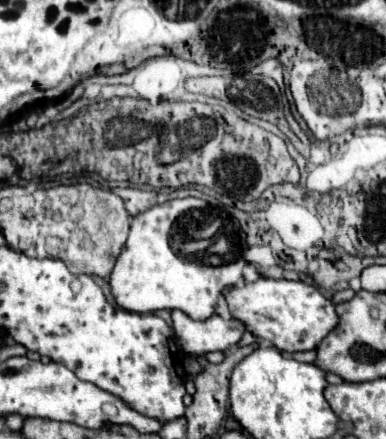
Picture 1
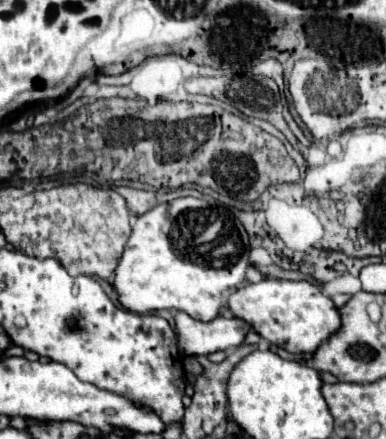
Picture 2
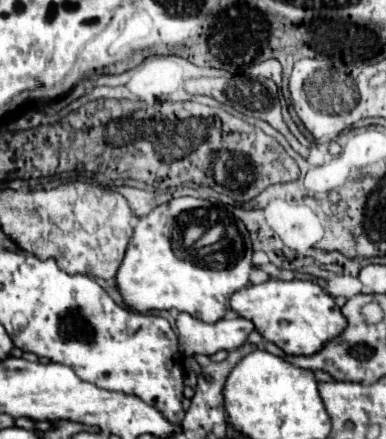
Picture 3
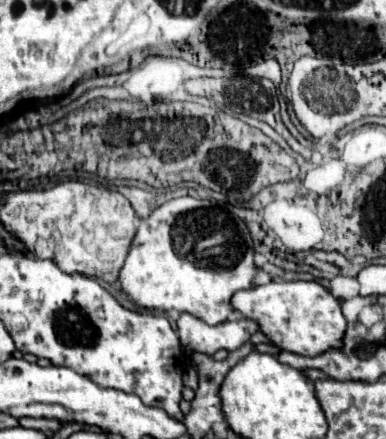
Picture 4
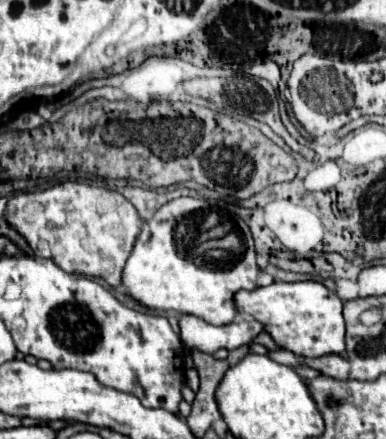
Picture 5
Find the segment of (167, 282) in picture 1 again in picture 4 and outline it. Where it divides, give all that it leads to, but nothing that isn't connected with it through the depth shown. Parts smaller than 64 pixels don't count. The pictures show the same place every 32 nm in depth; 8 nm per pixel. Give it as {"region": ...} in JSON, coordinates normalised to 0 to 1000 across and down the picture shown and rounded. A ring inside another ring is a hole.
{"region":[[[482,446],[420,465],[363,506],[337,579],[311,615],[311,651],[347,692],[378,706],[461,706],[539,738],[575,738],[596,729],[596,715],[606,711],[596,688],[606,665],[653,656],[663,615],[653,538],[632,501],[596,492],[580,474],[554,469],[544,456]]]}

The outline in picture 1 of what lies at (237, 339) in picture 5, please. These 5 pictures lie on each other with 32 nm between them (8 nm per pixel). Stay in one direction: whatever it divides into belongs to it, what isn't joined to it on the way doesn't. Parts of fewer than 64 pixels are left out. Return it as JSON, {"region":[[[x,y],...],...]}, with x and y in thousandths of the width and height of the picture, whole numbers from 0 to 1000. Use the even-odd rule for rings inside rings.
{"region":[[[446,706],[451,761],[466,793],[492,811],[528,811],[560,797],[591,797],[611,788],[632,761],[632,738],[622,729],[580,729],[549,720],[539,729],[497,729],[466,706]]]}

